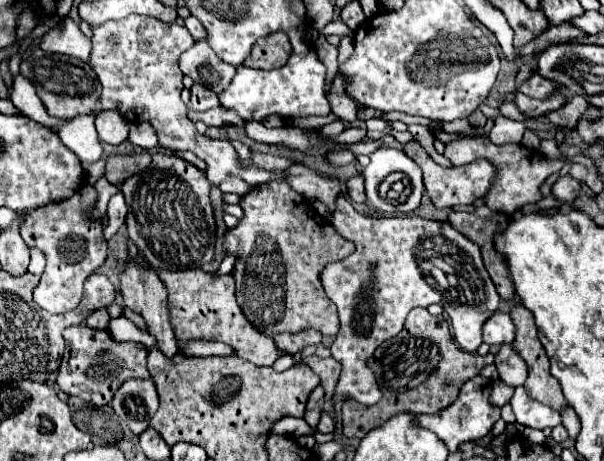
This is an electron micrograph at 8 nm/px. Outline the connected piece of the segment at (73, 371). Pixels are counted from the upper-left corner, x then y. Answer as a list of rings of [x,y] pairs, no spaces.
[[[73,325],[63,331],[65,337],[65,355],[63,363],[59,367],[57,385],[67,395],[79,397],[87,403],[93,403],[97,407],[107,405],[117,389],[127,379],[151,379],[151,373],[147,371],[147,347],[143,343],[135,341],[115,341],[109,331],[91,329],[87,325]]]

